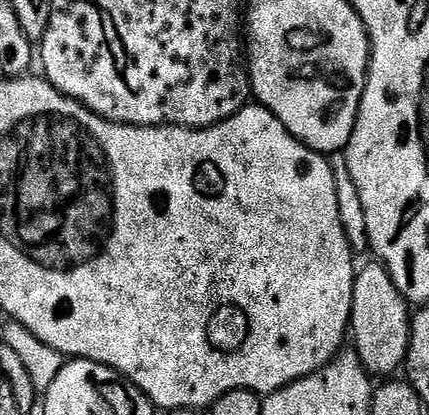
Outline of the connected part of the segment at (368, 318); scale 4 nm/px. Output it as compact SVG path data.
M372 263L356 272L349 337L363 368L372 378L387 379L404 368L409 351L412 312L412 306L403 298L401 291L397 291L384 265Z

